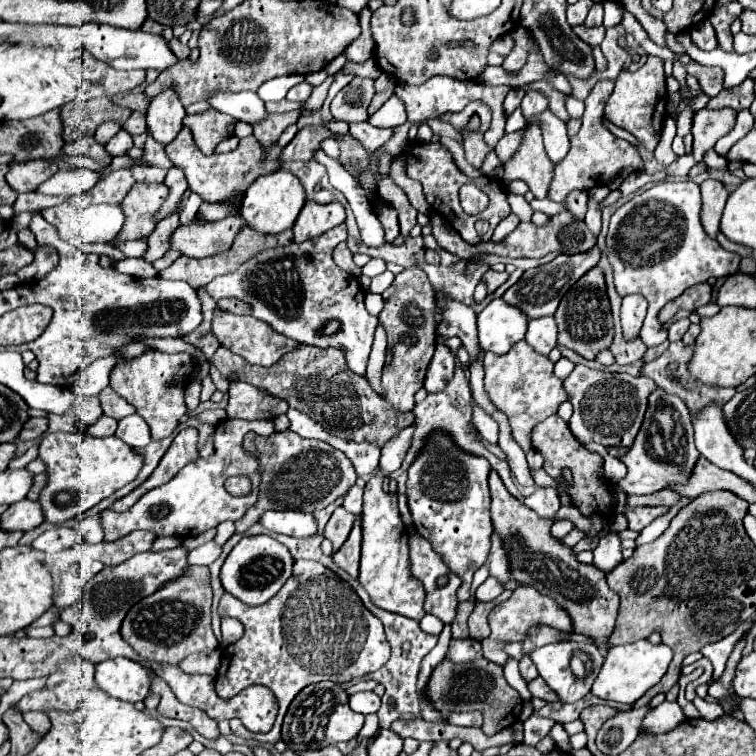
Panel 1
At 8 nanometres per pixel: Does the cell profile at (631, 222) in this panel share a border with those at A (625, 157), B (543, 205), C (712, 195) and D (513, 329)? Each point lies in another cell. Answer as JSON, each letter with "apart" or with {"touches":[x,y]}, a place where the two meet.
{"A":"apart","B":"apart","C":{"touches":[703,226]},"D":"apart"}

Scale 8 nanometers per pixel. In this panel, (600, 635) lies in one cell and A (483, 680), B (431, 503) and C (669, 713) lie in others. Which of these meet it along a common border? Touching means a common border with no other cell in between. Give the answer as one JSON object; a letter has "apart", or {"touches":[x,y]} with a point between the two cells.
{"A":"apart","B":{"touches":[490,501]},"C":"apart"}

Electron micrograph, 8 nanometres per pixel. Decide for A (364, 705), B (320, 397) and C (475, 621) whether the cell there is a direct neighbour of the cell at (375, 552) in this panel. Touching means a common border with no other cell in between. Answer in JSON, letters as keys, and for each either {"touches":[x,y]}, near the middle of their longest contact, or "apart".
{"A":"apart","B":{"touches":[396,434]},"C":"apart"}

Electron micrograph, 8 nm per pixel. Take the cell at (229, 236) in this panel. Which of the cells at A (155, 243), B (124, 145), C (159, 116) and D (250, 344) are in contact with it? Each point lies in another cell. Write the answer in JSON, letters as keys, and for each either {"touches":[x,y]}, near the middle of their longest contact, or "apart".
{"A":{"touches":[170,235]},"B":"apart","C":"apart","D":"apart"}

